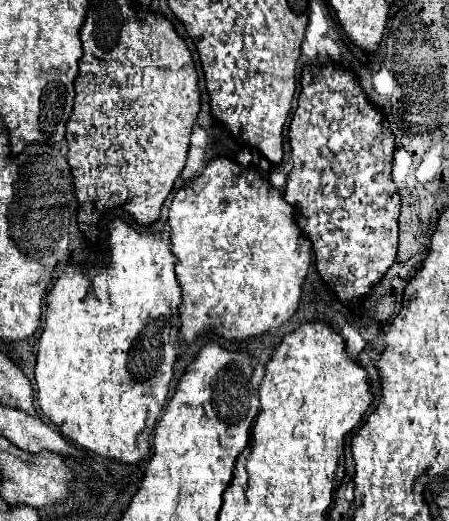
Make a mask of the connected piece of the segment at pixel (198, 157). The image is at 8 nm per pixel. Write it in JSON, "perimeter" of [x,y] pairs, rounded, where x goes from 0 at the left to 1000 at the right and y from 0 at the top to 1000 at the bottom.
{"perimeter":[[[423,280],[423,288],[419,288],[419,307],[414,307],[414,319],[410,319],[410,326],[405,326],[410,349],[432,345],[432,342],[450,330],[454,315],[459,315],[459,311],[454,311],[454,288],[450,288],[450,284],[437,284],[437,280]]]}

